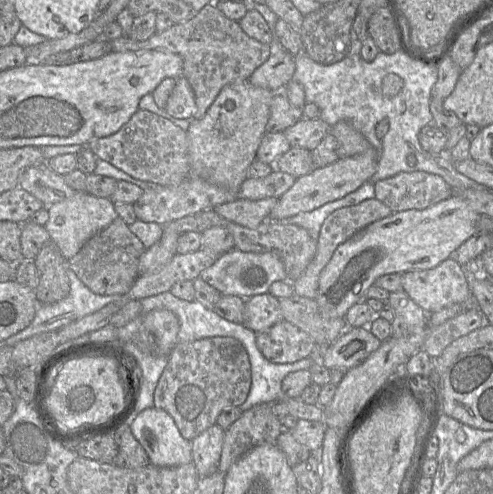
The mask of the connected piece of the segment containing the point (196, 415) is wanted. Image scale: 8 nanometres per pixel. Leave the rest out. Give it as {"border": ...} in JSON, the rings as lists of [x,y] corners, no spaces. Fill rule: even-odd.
{"border":[[[210,337],[177,344],[154,391],[154,407],[167,412],[174,420],[180,434],[192,441],[203,431],[216,424],[218,415],[229,407],[242,405],[251,387],[251,365],[244,345],[232,337]]]}

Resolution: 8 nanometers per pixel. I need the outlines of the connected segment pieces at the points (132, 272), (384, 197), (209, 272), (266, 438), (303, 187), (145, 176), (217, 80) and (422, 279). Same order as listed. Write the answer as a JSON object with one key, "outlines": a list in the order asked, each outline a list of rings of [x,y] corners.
{"outlines":[[[[117,217],[107,227],[92,236],[69,261],[69,267],[92,292],[99,295],[123,295],[134,285],[139,275],[139,258],[146,251],[140,239],[133,234],[129,225]]],[[[424,171],[400,172],[374,184],[375,198],[387,205],[393,213],[423,210],[452,196],[452,187],[439,175]]],[[[233,249],[221,255],[214,264],[201,272],[199,277],[217,289],[221,295],[247,299],[268,293],[274,282],[285,281],[287,275],[283,262],[275,253],[252,253]]],[[[262,403],[245,411],[225,431],[218,470],[225,474],[233,463],[256,446],[275,445],[285,430],[273,414],[270,403]]],[[[369,149],[363,154],[340,158],[330,165],[315,168],[309,174],[296,179],[293,186],[279,198],[268,219],[282,221],[298,213],[312,211],[328,202],[341,199],[369,181],[377,167],[378,152],[376,149]]],[[[138,109],[119,131],[90,141],[87,146],[99,159],[135,179],[161,186],[177,186],[189,173],[187,131],[151,111]]],[[[215,4],[205,5],[192,19],[175,23],[163,32],[156,32],[145,41],[122,36],[110,42],[112,52],[160,50],[177,54],[183,61],[183,77],[190,83],[196,102],[192,119],[202,118],[221,89],[236,81],[248,80],[272,53],[270,44],[249,37],[238,21],[224,16]]],[[[448,258],[438,266],[402,275],[403,291],[426,313],[452,305],[472,305],[466,268]]]]}

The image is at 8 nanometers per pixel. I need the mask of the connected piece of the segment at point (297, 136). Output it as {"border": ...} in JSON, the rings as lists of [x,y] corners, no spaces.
{"border":[[[302,118],[283,133],[291,147],[300,147],[312,151],[326,135],[331,133],[331,128],[320,118]]]}

